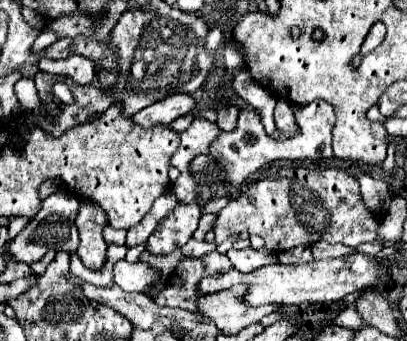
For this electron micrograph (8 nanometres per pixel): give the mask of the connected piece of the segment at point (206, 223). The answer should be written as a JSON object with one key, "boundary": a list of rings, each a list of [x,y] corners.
{"boundary":[[[214,213],[202,215],[202,219],[200,219],[200,223],[198,223],[198,229],[194,231],[194,239],[202,239],[204,233],[214,227],[214,221],[216,221],[216,215],[214,215]]]}

